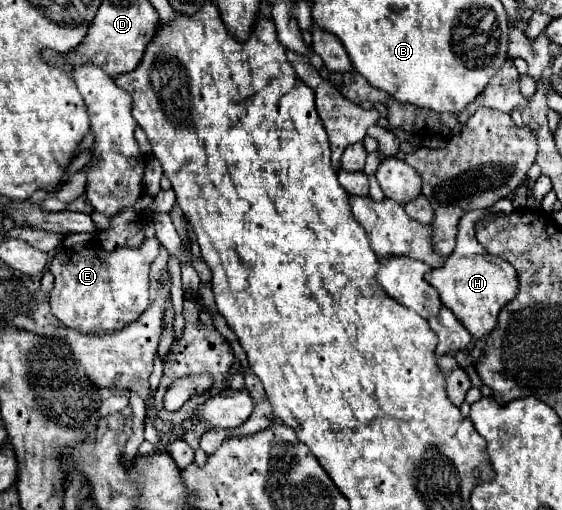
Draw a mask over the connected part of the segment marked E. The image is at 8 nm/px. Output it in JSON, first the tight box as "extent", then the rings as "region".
{"extent":[50,238,158,334],"region":[[[146,238],[144,248],[124,248],[107,252],[102,248],[86,247],[80,251],[62,252],[50,262],[50,272],[54,274],[54,290],[50,292],[52,314],[64,324],[82,334],[104,334],[126,328],[130,322],[138,320],[148,308],[148,270],[158,256],[158,240]]]}

